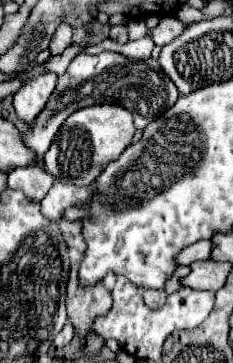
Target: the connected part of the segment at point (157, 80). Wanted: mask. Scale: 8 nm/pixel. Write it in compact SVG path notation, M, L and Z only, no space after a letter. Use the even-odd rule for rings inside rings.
M101 52L97 56L77 54L69 64L67 72L59 76L57 88L51 94L45 110L31 126L31 132L23 134L23 140L31 150L35 150L37 166L43 168L43 154L49 150L61 122L67 116L71 116L75 110L95 106L95 104L119 104L133 112L137 130L143 130L149 122L159 118L163 110L171 108L177 102L177 98L179 98L179 92L175 84L169 80L169 76L161 70L159 62L153 58L133 60L117 52Z

